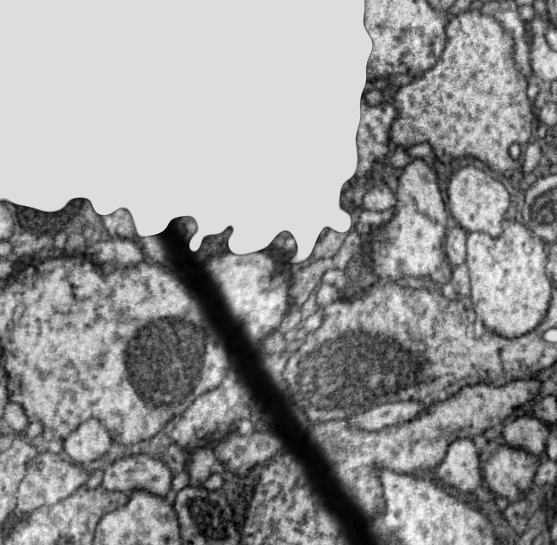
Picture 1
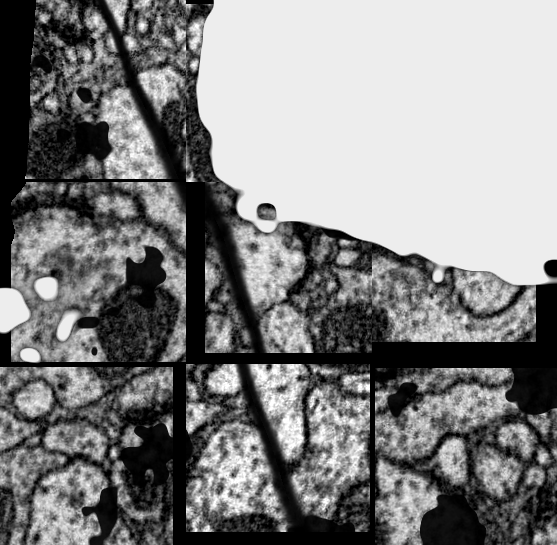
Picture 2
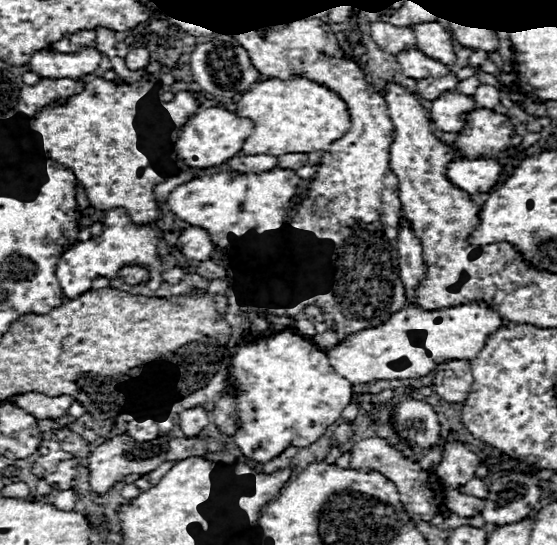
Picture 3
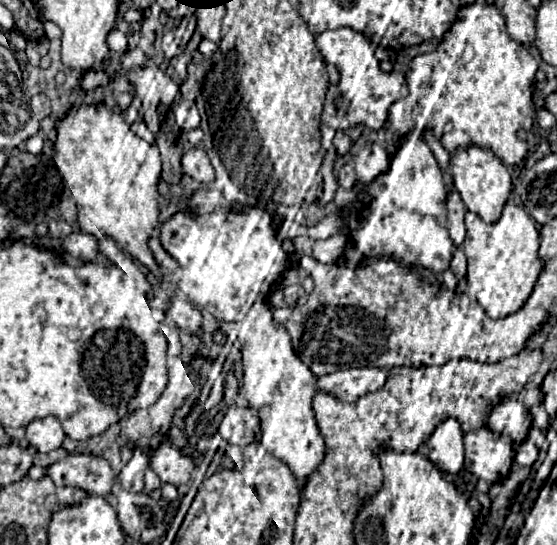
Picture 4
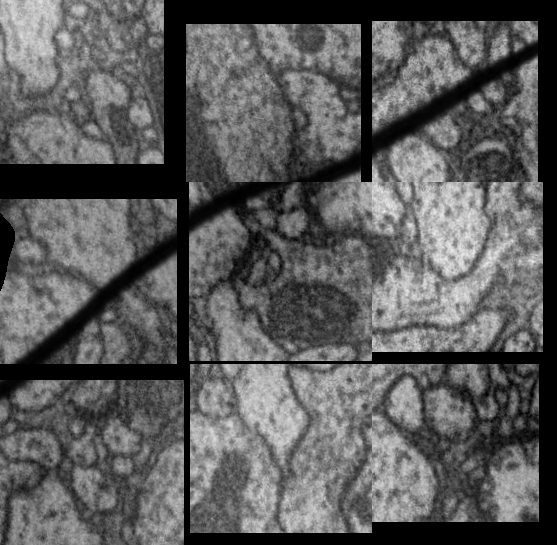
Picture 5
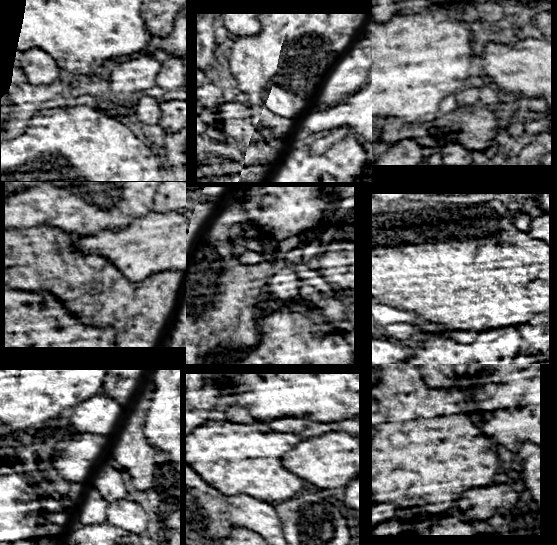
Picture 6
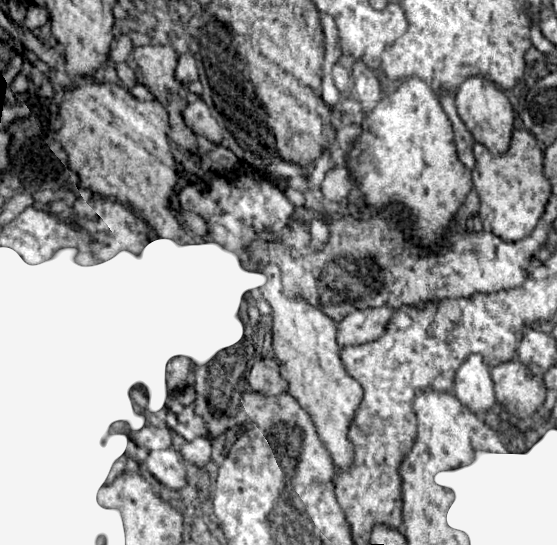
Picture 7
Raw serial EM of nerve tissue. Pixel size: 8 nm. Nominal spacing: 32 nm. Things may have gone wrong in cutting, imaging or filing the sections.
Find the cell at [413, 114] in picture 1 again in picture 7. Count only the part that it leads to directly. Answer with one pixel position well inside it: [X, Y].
[470, 14]

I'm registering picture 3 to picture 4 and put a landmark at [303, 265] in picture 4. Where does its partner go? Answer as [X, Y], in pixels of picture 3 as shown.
[293, 316]

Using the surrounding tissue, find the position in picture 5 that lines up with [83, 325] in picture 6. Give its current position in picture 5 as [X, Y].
[367, 460]

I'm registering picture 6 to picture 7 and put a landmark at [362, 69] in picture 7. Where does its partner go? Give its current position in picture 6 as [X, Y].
[407, 355]

